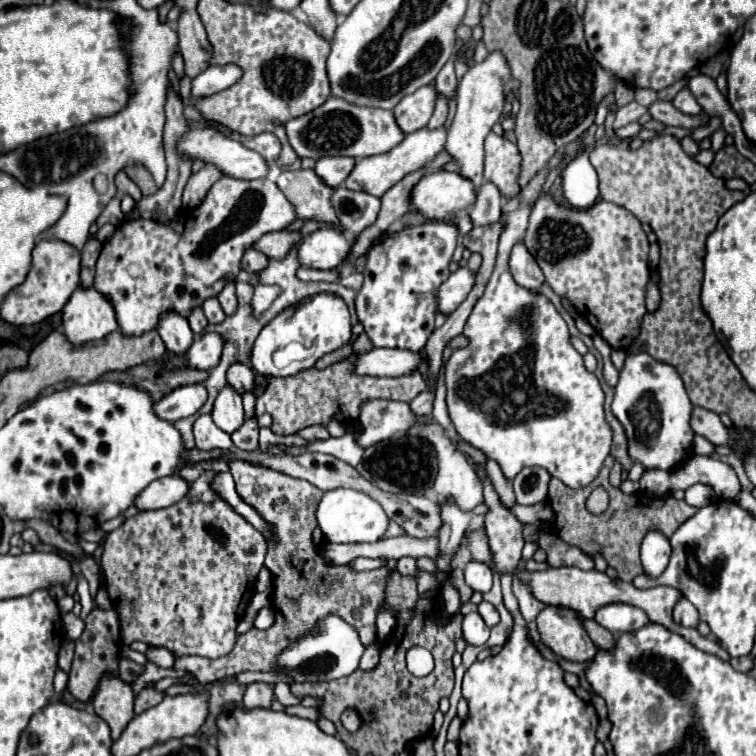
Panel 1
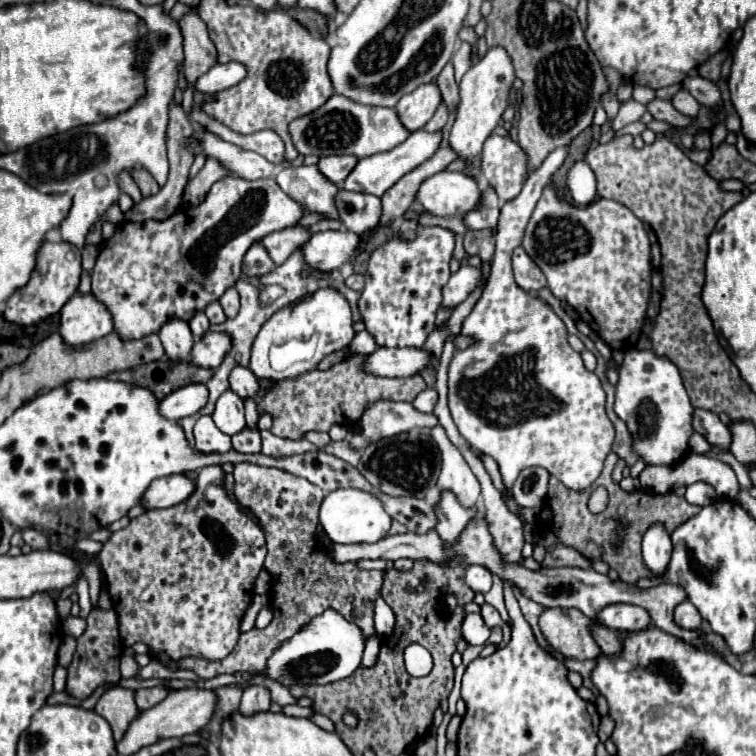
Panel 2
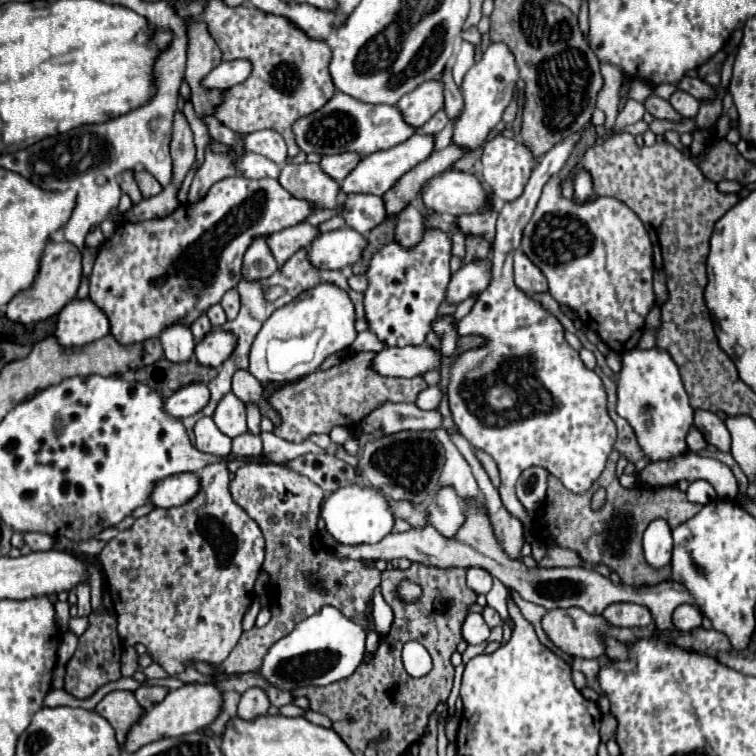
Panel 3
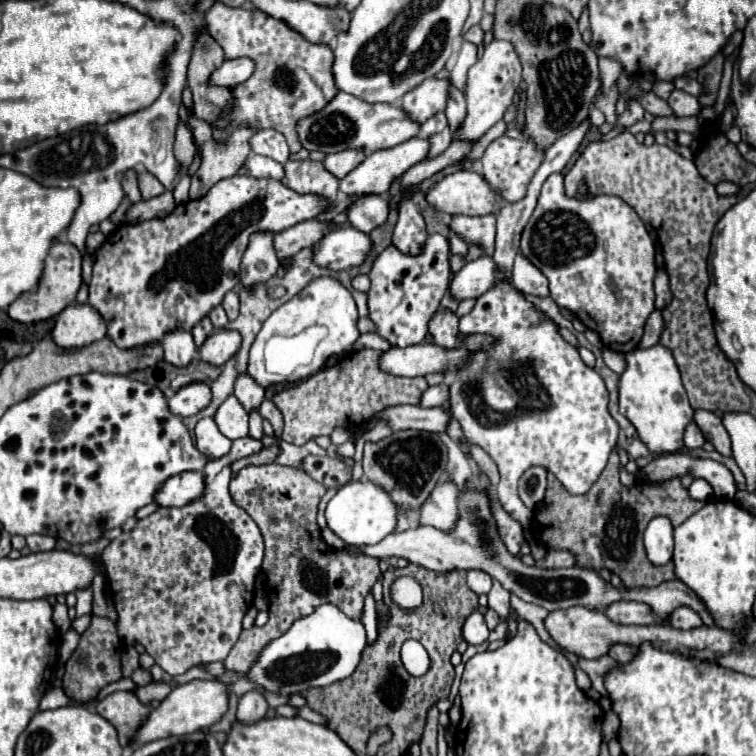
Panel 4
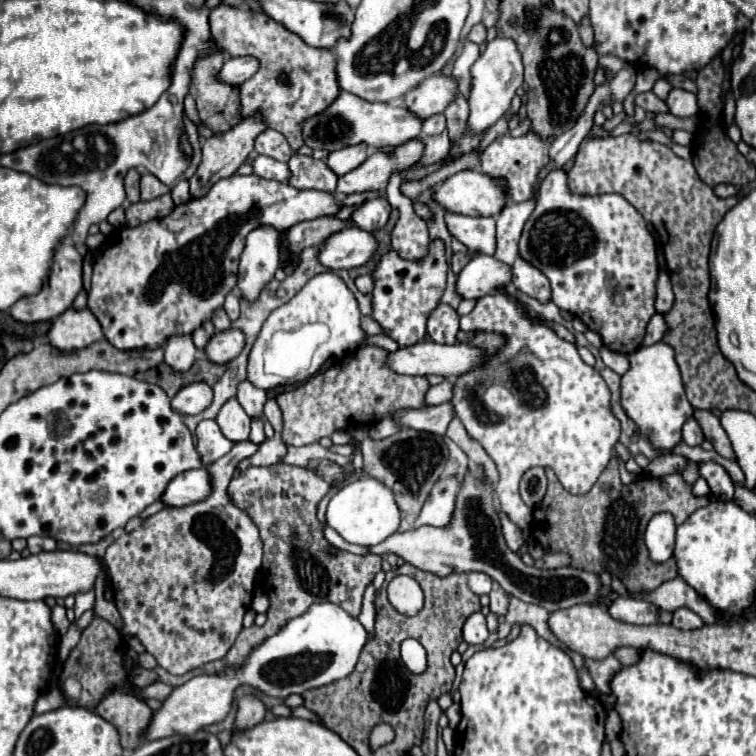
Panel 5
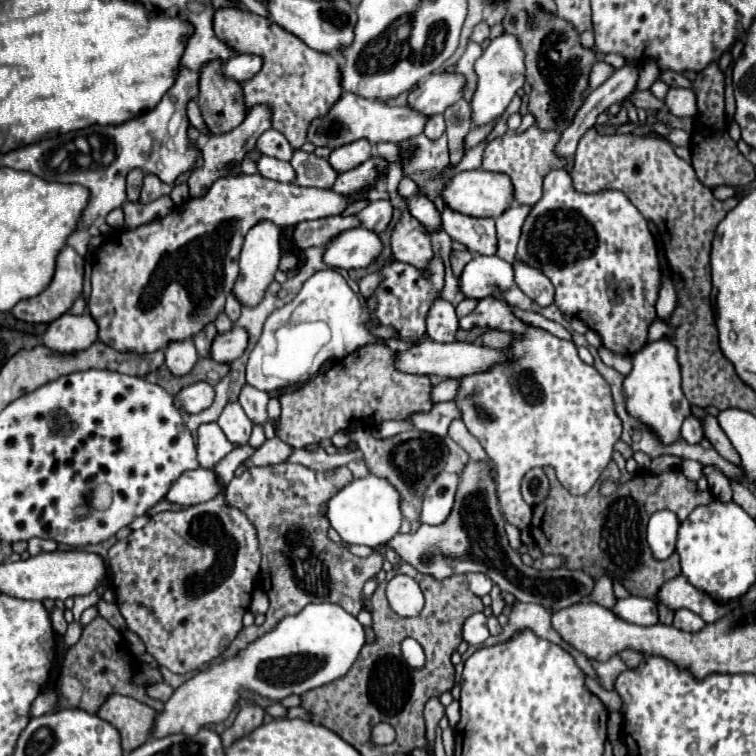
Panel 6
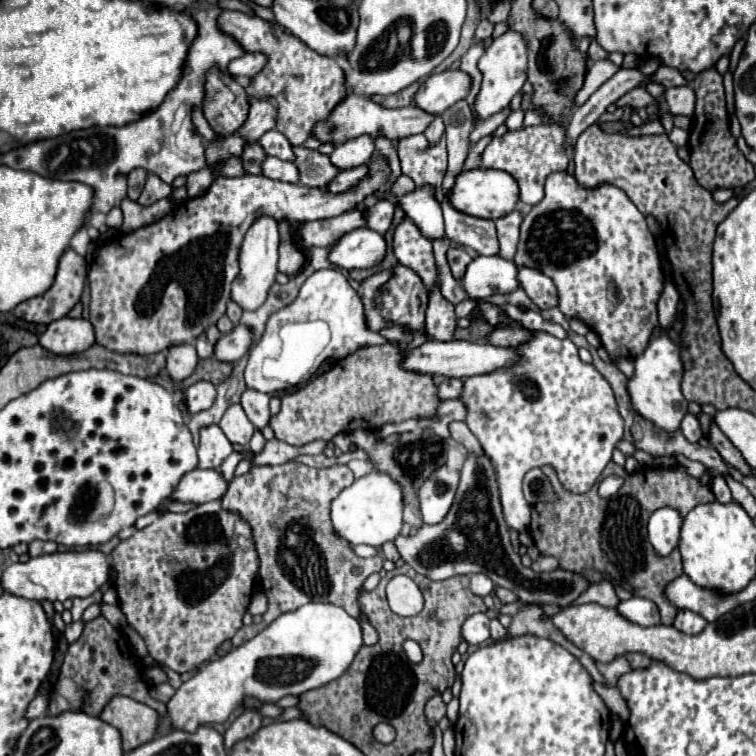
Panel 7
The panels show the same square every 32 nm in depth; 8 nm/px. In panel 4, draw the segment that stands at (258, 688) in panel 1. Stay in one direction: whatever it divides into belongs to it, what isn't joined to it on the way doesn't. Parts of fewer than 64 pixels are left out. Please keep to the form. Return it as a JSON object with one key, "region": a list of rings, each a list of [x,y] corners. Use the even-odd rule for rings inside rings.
{"region":[[[246,692],[238,702],[238,722],[242,724],[254,724],[266,716],[266,700],[260,692]]]}

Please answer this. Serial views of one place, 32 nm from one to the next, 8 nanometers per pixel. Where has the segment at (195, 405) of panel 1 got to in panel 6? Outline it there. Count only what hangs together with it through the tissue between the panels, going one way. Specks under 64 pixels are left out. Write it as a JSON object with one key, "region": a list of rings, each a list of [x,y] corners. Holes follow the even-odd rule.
{"region":[[[196,382],[188,388],[184,388],[176,396],[176,406],[188,414],[198,414],[212,406],[214,400],[214,388],[208,382]]]}

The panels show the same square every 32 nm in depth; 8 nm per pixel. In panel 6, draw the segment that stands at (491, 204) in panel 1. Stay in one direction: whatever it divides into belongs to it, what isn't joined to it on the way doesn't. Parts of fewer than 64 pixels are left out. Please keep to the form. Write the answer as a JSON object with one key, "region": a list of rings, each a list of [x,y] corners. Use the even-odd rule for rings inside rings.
{"region":[[[444,206],[442,224],[446,234],[476,254],[496,254],[496,228],[492,218],[472,218]]]}

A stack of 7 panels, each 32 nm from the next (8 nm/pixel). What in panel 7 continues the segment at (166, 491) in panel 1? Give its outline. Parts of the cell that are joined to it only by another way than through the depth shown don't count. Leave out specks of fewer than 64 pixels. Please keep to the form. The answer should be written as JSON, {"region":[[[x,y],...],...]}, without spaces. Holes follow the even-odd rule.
{"region":[[[192,470],[188,474],[184,474],[184,478],[180,480],[180,484],[176,486],[176,492],[172,492],[172,500],[176,502],[212,502],[212,500],[220,500],[226,490],[228,490],[230,482],[222,476],[222,472],[218,470]]]}

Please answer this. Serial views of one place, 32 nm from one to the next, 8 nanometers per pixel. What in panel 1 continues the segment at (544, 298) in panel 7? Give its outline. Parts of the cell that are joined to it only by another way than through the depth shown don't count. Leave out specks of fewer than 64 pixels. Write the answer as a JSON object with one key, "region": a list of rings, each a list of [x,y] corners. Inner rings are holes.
{"region":[[[516,244],[510,256],[510,270],[514,280],[526,288],[526,290],[538,290],[544,284],[544,274],[536,260],[532,260],[530,252],[524,248],[524,244]]]}

